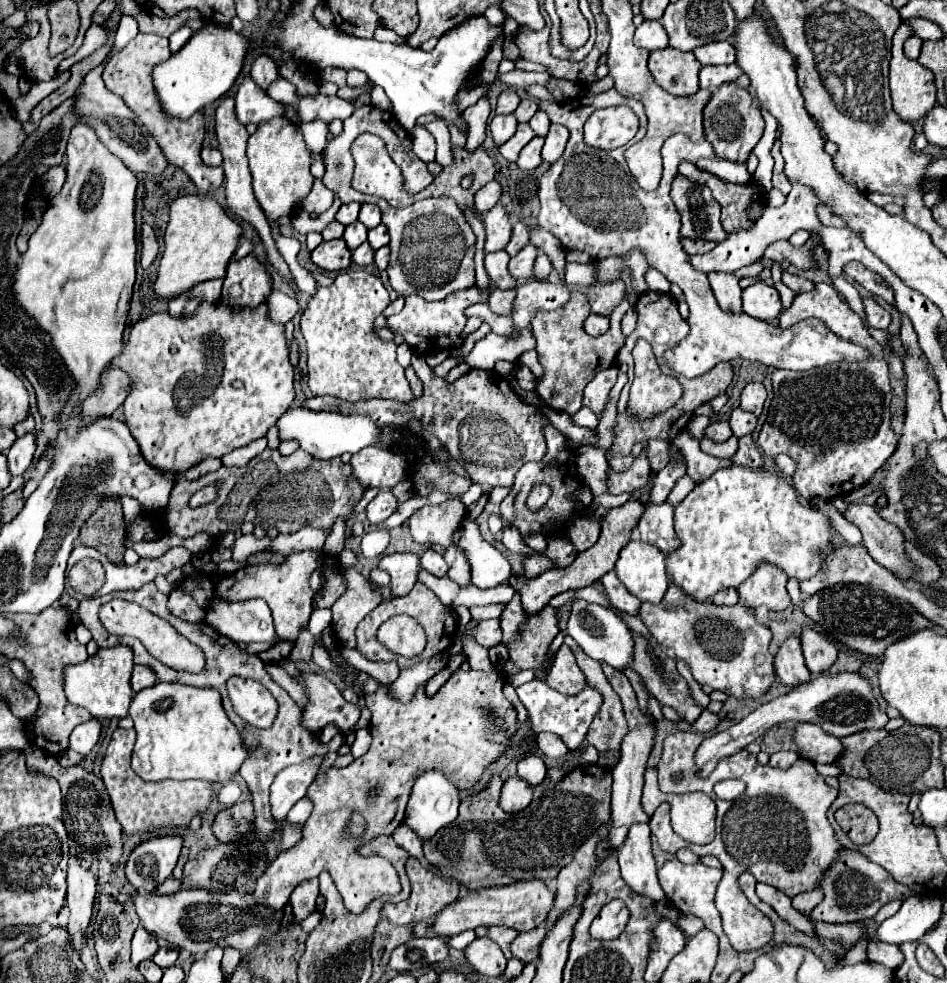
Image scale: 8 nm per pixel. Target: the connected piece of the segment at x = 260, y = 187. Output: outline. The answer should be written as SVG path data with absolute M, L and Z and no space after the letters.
M274 118L258 126L258 132L248 138L248 160L252 172L254 196L270 222L278 222L284 216L292 216L296 206L310 194L314 176L310 174L310 152L298 126L292 126L288 118Z

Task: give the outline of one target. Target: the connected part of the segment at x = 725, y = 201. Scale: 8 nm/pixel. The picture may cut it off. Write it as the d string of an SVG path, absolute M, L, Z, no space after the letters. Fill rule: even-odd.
M682 162L680 170L682 176L688 180L696 180L698 184L706 184L714 198L718 200L722 208L722 228L732 234L736 230L750 230L754 226L754 220L750 218L750 208L754 206L754 184L732 184L716 178L714 174L708 174L706 170L700 170L692 162Z

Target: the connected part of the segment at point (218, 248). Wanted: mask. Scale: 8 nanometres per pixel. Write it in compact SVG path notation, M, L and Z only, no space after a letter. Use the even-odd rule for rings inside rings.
M180 196L170 206L170 220L164 234L164 252L156 280L152 284L154 296L172 300L186 294L196 284L224 278L228 260L232 258L242 228L226 216L214 198L208 196Z

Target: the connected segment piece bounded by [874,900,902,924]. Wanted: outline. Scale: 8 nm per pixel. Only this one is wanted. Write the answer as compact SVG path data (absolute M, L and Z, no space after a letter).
M892 900L892 902L884 904L884 906L882 906L882 910L874 916L874 922L876 922L876 924L882 924L886 918L890 918L892 914L896 914L896 910L900 910L900 906L902 906L902 902L900 902L900 900Z

